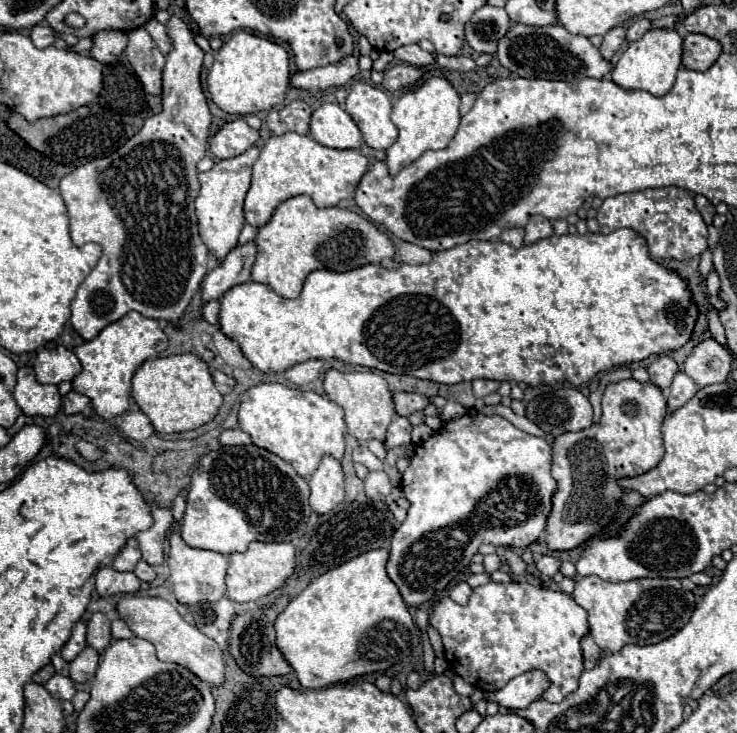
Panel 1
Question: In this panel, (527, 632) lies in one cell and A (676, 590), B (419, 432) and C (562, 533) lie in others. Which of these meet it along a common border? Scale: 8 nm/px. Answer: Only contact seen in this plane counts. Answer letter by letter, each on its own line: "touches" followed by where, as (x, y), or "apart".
A: touches (584, 610)
B: apart
C: apart

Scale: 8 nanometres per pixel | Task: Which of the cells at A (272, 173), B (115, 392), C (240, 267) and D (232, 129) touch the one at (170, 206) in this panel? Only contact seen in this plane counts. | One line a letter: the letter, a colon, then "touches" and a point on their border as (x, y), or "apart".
A: apart
B: touches (121, 318)
C: touches (202, 280)
D: touches (207, 143)

